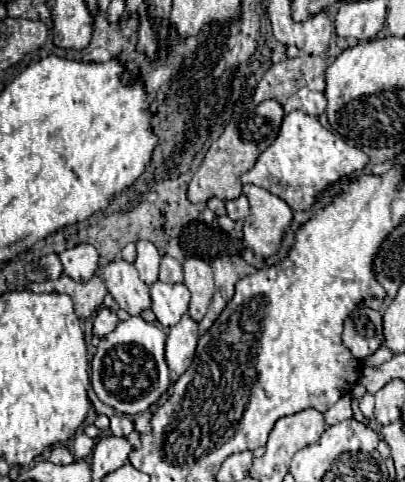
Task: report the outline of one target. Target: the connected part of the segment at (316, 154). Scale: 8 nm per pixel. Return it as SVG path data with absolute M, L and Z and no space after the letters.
M295 110L285 114L279 136L265 152L261 152L255 166L241 176L241 182L269 190L285 200L291 210L309 210L327 186L339 182L355 170L363 170L367 162L369 156L363 150L355 148L339 134L323 128L315 116Z

